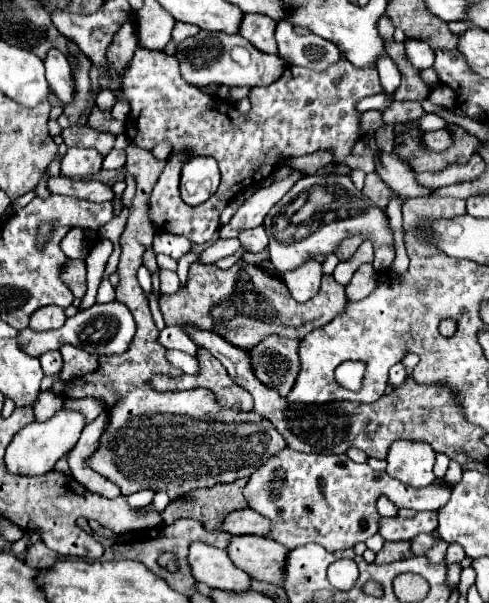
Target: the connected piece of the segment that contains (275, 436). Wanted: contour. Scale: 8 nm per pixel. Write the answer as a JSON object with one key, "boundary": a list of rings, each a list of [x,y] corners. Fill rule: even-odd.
{"boundary":[[[129,144],[125,152],[125,170],[135,176],[137,194],[129,210],[125,232],[121,234],[123,252],[117,266],[119,284],[115,290],[117,300],[123,302],[135,316],[137,334],[125,354],[99,356],[97,370],[71,380],[57,380],[51,392],[61,398],[97,398],[103,402],[109,422],[107,430],[99,438],[97,450],[87,458],[89,468],[117,484],[123,494],[153,490],[167,492],[171,500],[177,500],[197,488],[249,478],[263,462],[279,454],[279,450],[283,450],[287,444],[269,420],[259,418],[257,412],[221,408],[213,394],[205,388],[155,392],[151,386],[147,386],[147,380],[151,380],[151,376],[157,372],[171,376],[181,374],[181,370],[173,368],[165,358],[165,346],[159,344],[159,330],[149,310],[147,296],[137,282],[137,268],[143,262],[143,250],[145,246],[151,246],[155,236],[155,228],[147,218],[147,202],[165,160],[153,158],[151,152],[135,144]]]}

